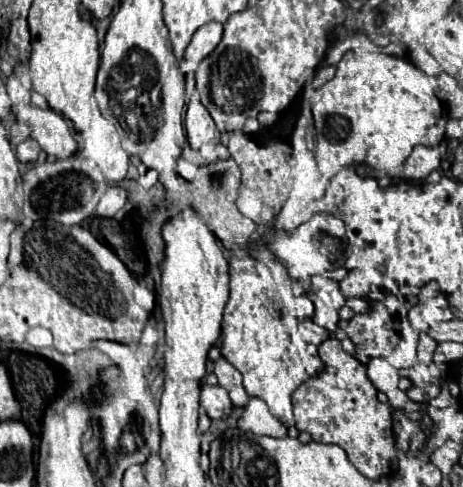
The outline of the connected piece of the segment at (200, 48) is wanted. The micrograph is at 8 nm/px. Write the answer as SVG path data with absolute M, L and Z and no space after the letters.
M210 21L210 23L202 25L202 27L194 33L192 41L188 43L186 53L184 53L184 59L194 61L194 63L204 61L204 57L206 57L208 53L212 53L212 49L216 49L216 45L220 43L222 33L224 33L224 29L222 29L222 25L216 23L216 21Z

